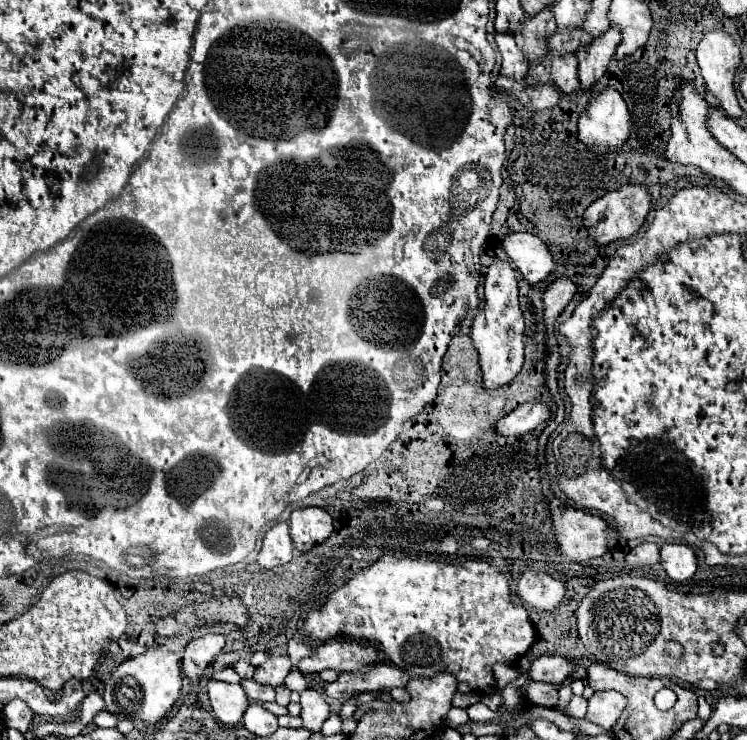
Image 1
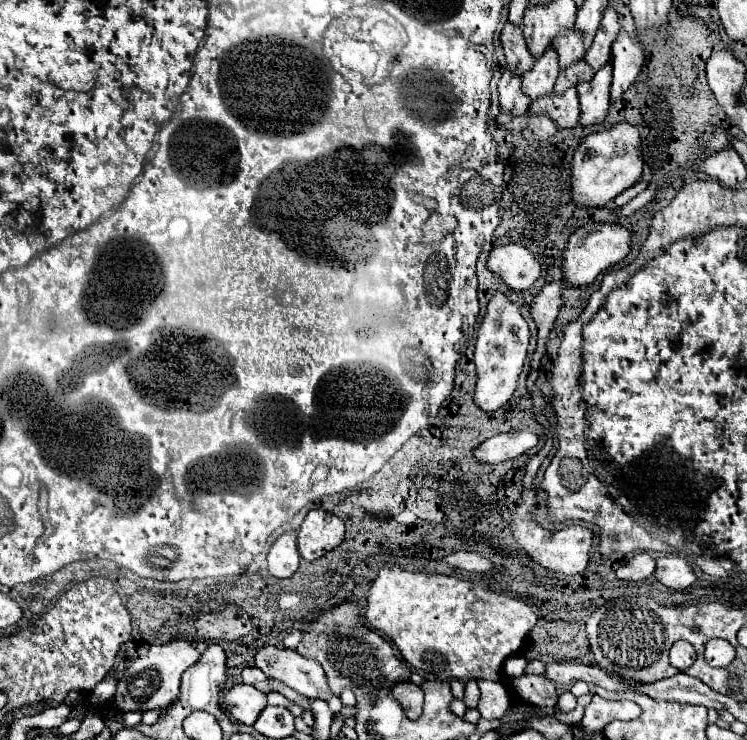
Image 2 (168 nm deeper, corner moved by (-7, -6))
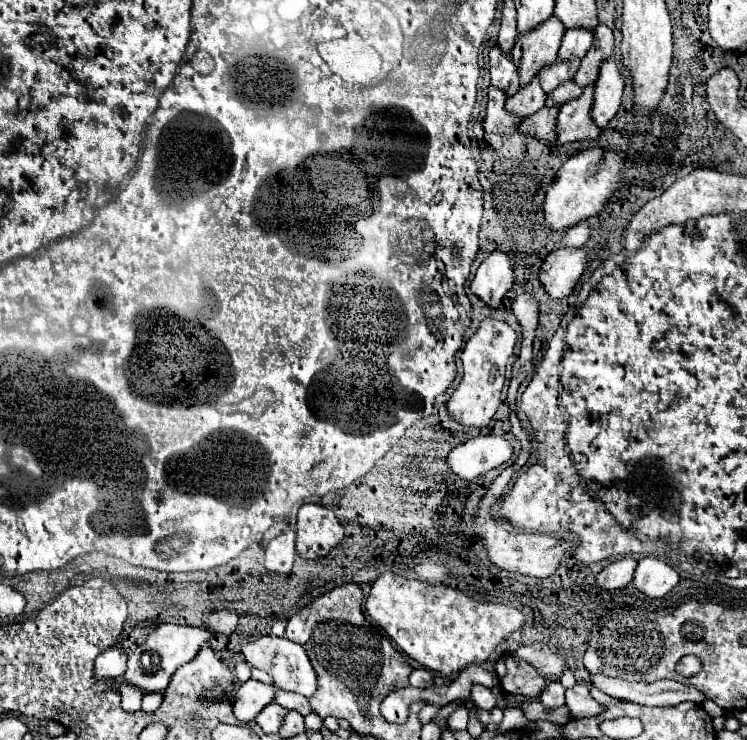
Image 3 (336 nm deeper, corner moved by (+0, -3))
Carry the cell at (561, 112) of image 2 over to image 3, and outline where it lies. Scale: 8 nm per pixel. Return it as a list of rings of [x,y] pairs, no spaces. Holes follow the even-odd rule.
[[[558,105],[552,109],[540,109],[538,113],[524,117],[520,123],[520,131],[526,135],[534,135],[540,139],[546,139],[550,143],[556,141],[556,117],[558,117]]]

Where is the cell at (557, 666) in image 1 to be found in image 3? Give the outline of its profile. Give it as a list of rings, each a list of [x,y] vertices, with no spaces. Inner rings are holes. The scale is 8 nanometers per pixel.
[[[592,675],[592,685],[612,697],[642,703],[642,705],[678,705],[682,701],[692,701],[702,705],[706,695],[686,683],[674,679],[662,679],[654,683],[630,683],[624,679],[610,679],[606,675]]]

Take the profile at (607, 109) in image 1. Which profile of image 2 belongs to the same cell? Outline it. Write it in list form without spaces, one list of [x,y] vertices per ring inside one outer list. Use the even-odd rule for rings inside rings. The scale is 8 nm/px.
[[[617,124],[611,130],[589,134],[575,150],[571,162],[571,202],[579,208],[603,208],[641,178],[641,168],[641,138],[635,126]]]

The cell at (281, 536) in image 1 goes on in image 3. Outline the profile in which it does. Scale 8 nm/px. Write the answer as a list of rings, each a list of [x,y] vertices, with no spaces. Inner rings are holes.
[[[286,531],[272,539],[266,547],[266,569],[272,573],[290,573],[294,559],[296,559],[296,549],[294,549],[294,531]]]

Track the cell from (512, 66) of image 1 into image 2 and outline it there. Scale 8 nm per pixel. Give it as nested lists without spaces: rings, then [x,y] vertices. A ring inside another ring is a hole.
[[[503,72],[499,80],[499,106],[503,112],[513,116],[521,116],[529,108],[529,98],[521,92],[521,76],[513,76],[513,72]]]

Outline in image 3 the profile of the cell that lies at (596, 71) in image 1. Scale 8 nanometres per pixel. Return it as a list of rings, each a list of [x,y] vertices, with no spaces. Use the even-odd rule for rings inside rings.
[[[594,85],[584,87],[582,95],[574,101],[568,101],[560,107],[558,113],[558,145],[578,141],[578,139],[596,139],[600,135],[600,127],[594,125],[590,117],[594,101]]]

